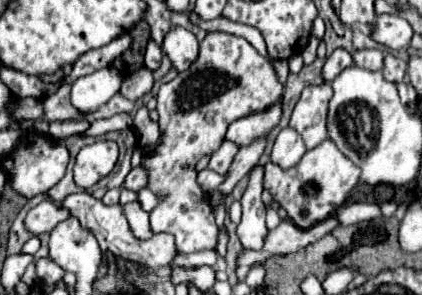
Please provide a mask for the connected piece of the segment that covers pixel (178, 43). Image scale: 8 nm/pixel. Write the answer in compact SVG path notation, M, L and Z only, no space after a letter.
M174 27L166 35L166 39L162 43L162 51L170 57L176 71L186 71L198 59L200 43L194 37L194 33L186 31L182 27Z

